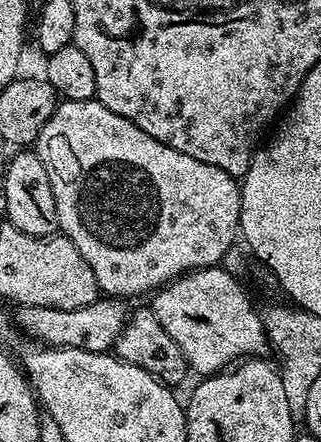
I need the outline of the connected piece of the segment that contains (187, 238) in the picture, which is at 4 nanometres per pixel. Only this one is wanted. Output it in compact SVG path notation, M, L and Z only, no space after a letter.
M97 98L56 103L55 113L45 122L33 148L49 174L49 186L53 186L59 232L77 246L97 278L100 293L108 297L146 297L186 272L222 265L235 236L237 240L240 235L241 184L236 177L149 138L139 125L113 114Z

